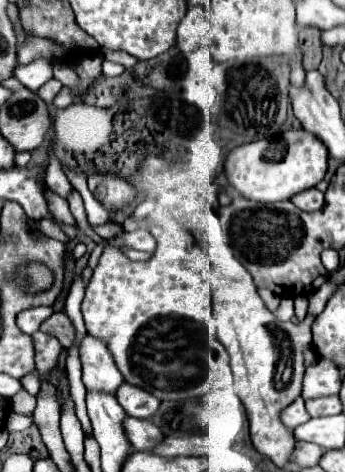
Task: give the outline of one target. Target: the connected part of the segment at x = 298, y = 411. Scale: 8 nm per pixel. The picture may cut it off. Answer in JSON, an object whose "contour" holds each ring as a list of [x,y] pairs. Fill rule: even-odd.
{"contour":[[[297,397],[289,407],[285,407],[281,411],[281,423],[287,425],[287,427],[297,427],[301,423],[305,423],[309,419],[309,413],[305,413],[305,405],[303,405],[303,399]]]}

